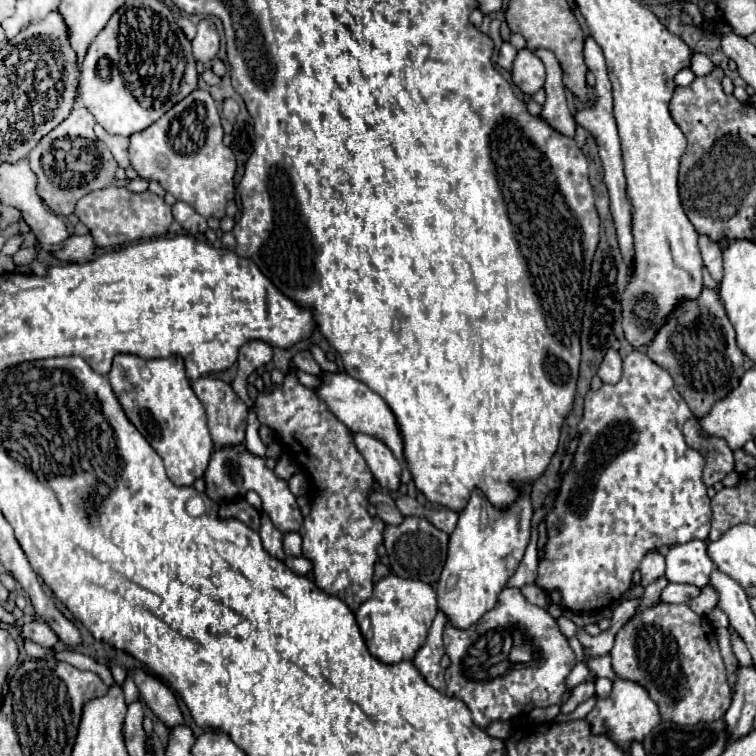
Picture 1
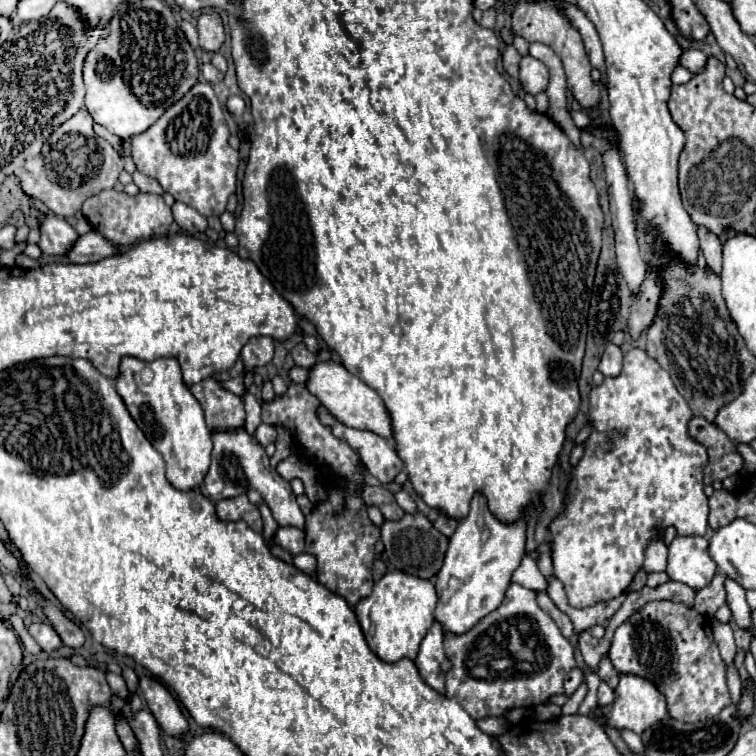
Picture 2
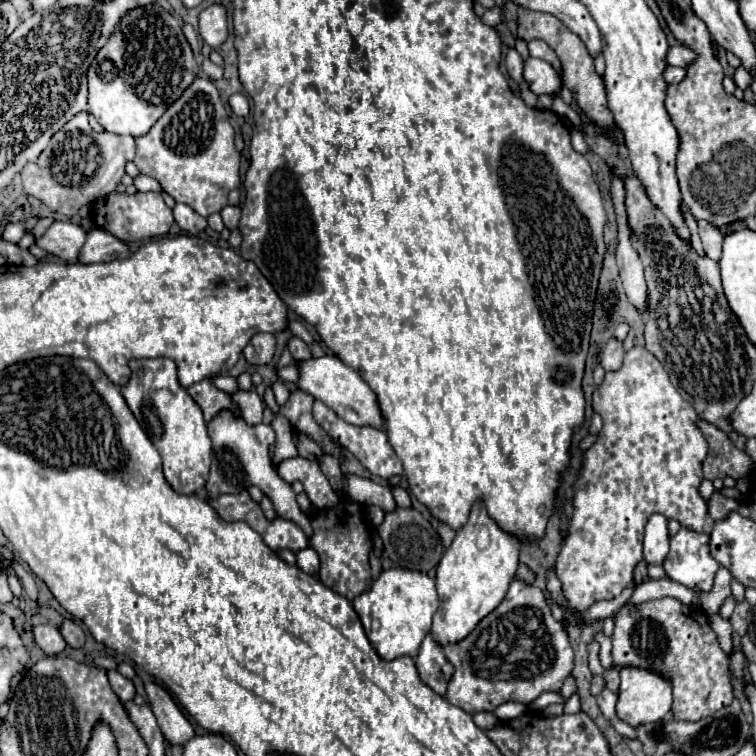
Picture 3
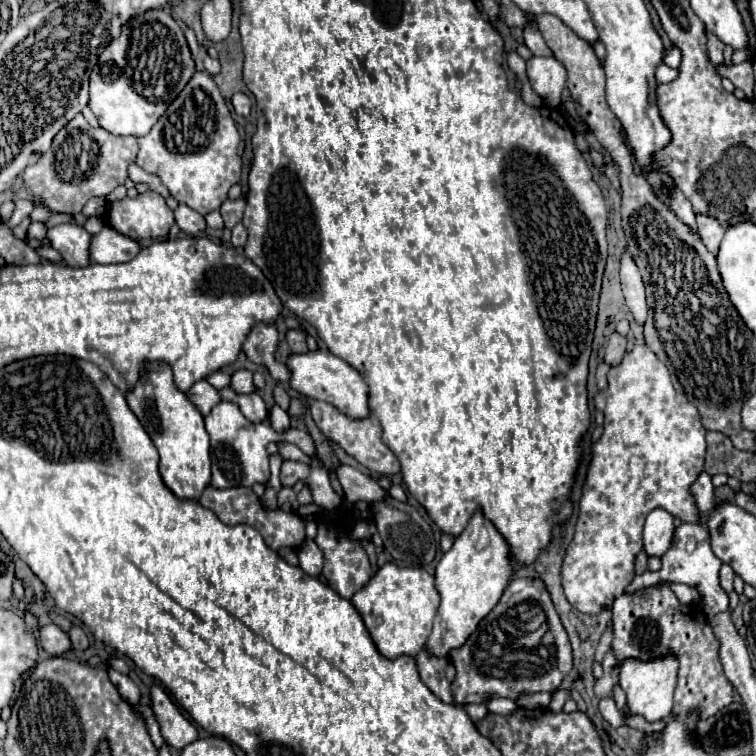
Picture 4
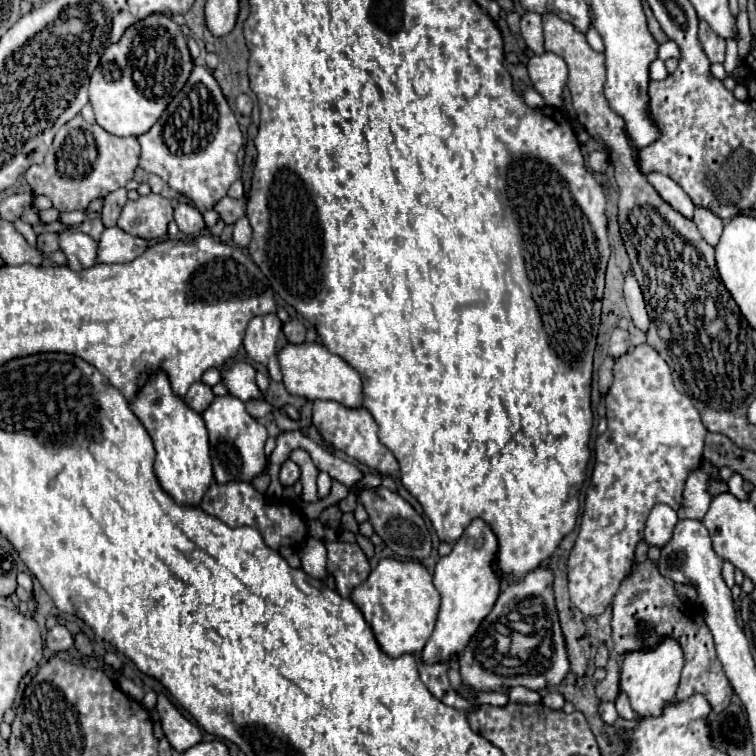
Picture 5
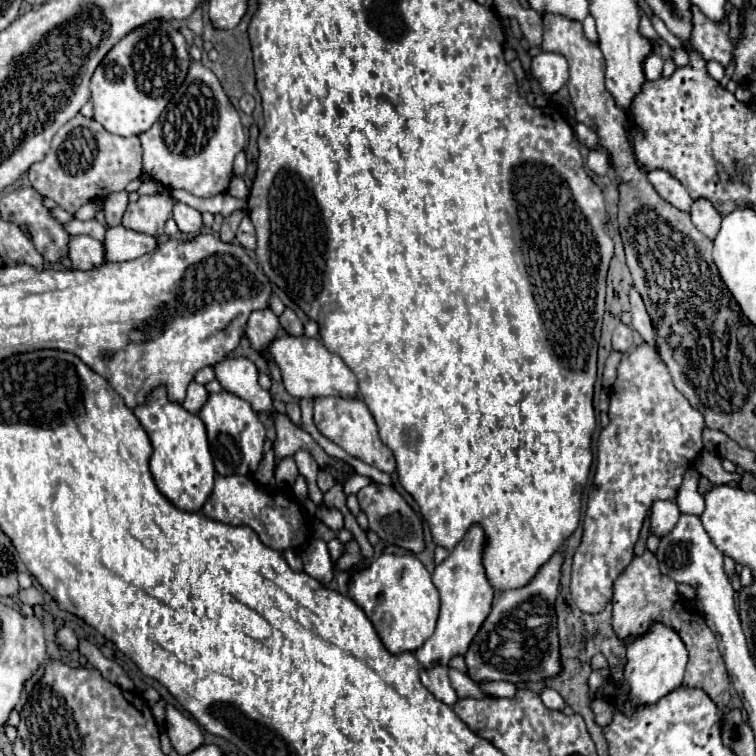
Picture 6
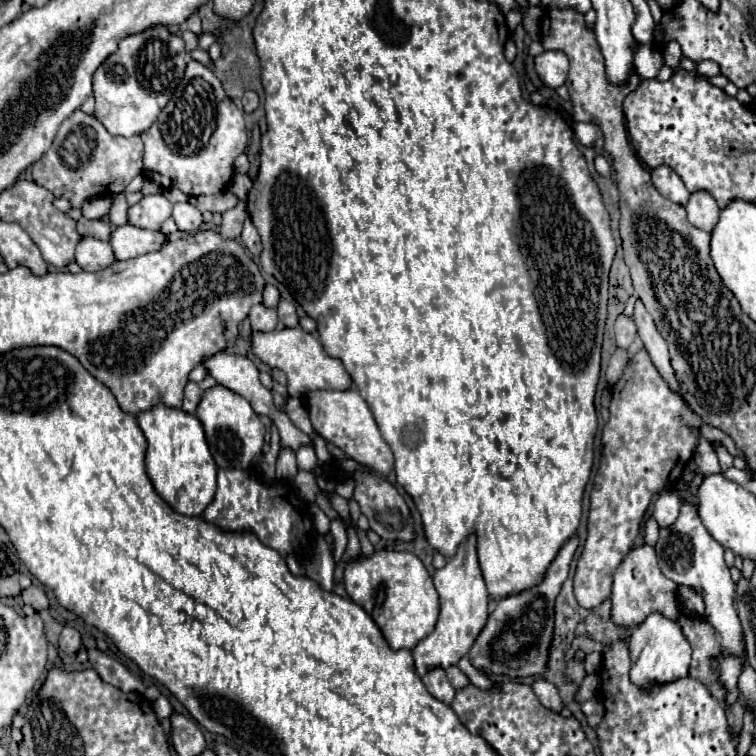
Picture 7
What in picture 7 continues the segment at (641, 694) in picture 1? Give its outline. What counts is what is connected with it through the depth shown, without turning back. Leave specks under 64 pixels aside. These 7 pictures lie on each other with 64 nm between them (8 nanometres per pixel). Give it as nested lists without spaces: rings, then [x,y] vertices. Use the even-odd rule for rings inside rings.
[[[658,612],[650,614],[644,624],[640,624],[632,630],[628,648],[630,648],[630,660],[632,660],[630,680],[644,692],[648,692],[656,684],[668,684],[672,680],[680,680],[680,678],[688,676],[692,648],[690,648],[688,640],[684,638],[680,626],[674,620],[668,620]]]

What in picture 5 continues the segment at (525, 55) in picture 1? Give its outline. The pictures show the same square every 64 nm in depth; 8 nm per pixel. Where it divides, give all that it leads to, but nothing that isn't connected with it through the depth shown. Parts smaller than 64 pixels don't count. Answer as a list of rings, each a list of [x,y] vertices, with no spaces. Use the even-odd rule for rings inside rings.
[[[540,54],[532,56],[526,64],[528,76],[534,84],[534,90],[546,100],[546,104],[560,108],[562,106],[562,90],[568,80],[568,66],[566,62],[552,54]]]

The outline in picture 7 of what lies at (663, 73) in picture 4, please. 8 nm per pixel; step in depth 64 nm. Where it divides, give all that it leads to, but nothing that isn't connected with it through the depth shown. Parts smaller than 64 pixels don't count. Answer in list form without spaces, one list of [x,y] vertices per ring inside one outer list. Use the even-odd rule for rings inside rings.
[[[638,44],[636,52],[634,52],[634,64],[636,64],[636,72],[642,78],[656,78],[656,74],[660,72],[660,68],[664,64],[664,58],[656,48]]]

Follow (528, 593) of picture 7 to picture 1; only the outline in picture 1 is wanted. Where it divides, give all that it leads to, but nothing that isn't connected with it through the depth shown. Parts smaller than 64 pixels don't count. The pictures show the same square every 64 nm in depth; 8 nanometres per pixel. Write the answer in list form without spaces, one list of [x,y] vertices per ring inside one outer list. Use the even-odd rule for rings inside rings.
[[[518,588],[502,590],[498,604],[468,630],[460,630],[448,622],[444,626],[444,648],[450,656],[450,666],[446,668],[446,694],[464,700],[472,712],[474,724],[482,730],[496,720],[512,720],[528,708],[548,708],[560,704],[560,698],[566,692],[566,676],[576,664],[574,652],[558,630],[556,620],[540,606],[530,604]]]

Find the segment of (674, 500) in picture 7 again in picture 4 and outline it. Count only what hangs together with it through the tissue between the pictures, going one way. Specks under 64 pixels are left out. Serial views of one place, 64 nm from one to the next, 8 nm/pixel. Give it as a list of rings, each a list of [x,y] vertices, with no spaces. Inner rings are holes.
[[[656,508],[648,514],[644,526],[644,552],[648,556],[662,558],[664,552],[670,548],[672,532],[674,532],[672,520],[674,518],[662,508]]]

